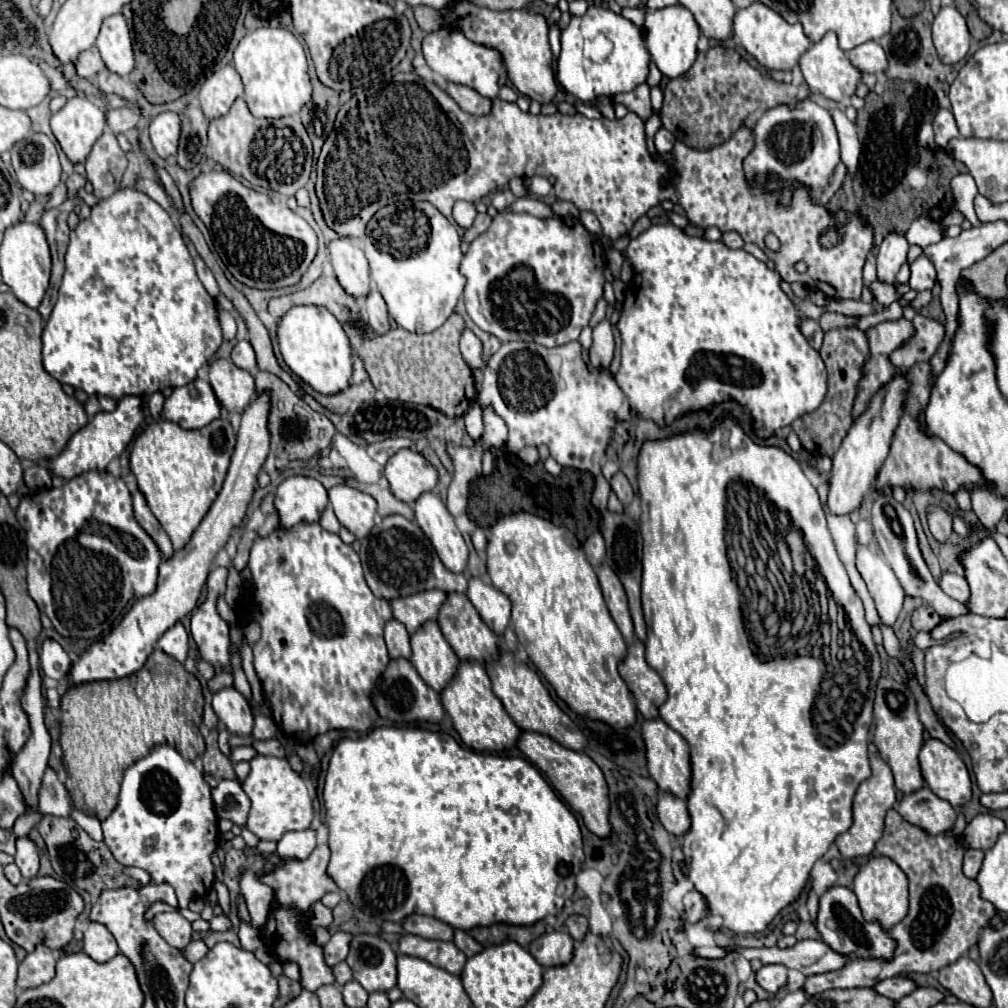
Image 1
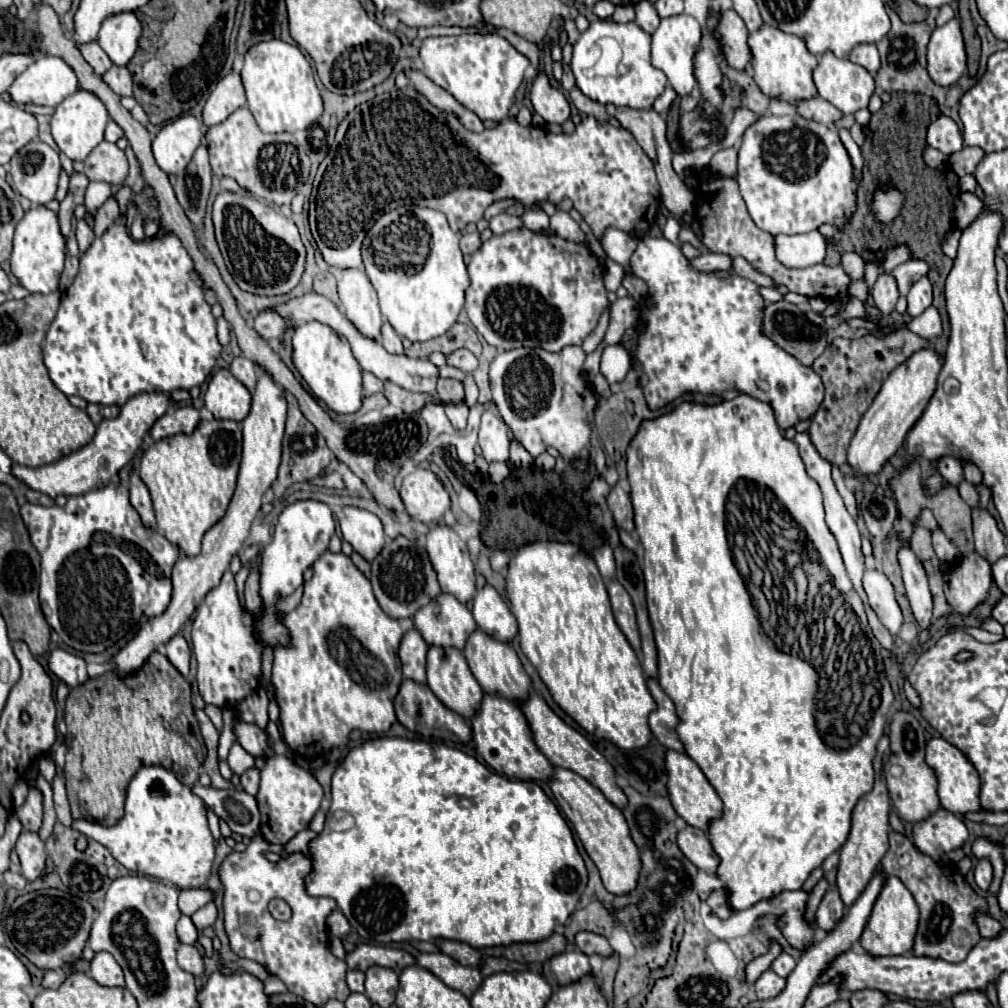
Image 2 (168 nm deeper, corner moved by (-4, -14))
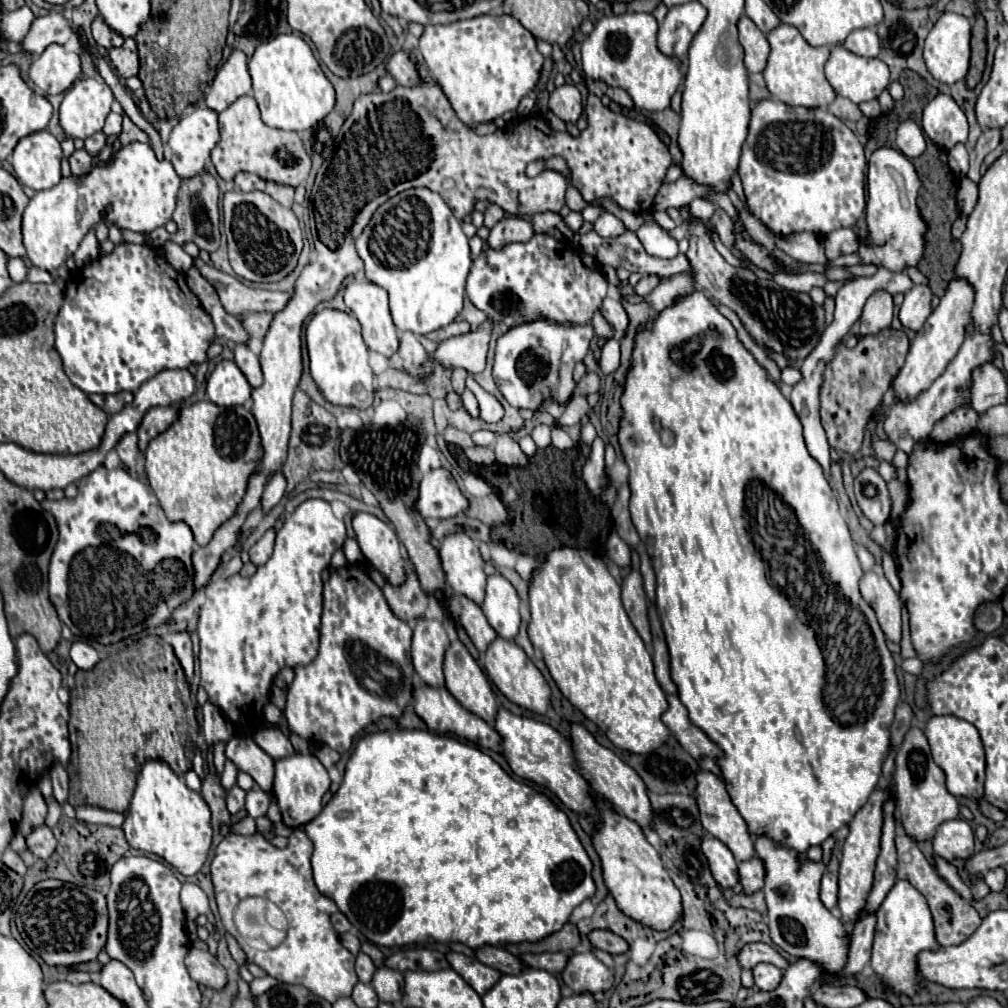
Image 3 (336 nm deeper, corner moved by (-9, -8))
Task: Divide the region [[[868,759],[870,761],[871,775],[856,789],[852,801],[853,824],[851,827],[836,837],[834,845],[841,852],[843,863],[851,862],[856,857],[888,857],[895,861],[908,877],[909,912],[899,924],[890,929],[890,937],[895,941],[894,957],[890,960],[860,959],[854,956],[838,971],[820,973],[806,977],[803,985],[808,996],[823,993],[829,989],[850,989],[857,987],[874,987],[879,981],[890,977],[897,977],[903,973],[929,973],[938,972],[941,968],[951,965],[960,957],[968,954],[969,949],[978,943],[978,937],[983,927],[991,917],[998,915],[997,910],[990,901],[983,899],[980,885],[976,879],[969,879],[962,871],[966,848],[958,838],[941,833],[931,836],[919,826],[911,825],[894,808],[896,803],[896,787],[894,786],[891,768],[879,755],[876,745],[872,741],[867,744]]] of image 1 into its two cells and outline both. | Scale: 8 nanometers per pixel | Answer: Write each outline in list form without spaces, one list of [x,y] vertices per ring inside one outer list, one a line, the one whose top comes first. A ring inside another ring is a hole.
[[[872,741],[867,744],[868,759],[870,761],[871,775],[856,789],[852,801],[853,824],[851,827],[836,837],[834,845],[841,852],[843,863],[851,862],[856,857],[867,858],[874,851],[876,843],[883,835],[884,819],[887,810],[894,808],[896,803],[896,787],[894,786],[891,768],[879,755],[876,745]]]
[[[895,808],[887,810],[883,835],[870,856],[888,857],[908,877],[908,915],[890,929],[890,937],[896,943],[894,957],[882,960],[854,956],[843,969],[806,977],[804,992],[814,996],[829,989],[872,988],[883,979],[903,973],[938,972],[968,954],[969,949],[978,943],[983,927],[998,912],[990,901],[983,899],[977,880],[964,875],[965,850],[958,838],[945,833],[931,836],[919,826],[905,821]]]

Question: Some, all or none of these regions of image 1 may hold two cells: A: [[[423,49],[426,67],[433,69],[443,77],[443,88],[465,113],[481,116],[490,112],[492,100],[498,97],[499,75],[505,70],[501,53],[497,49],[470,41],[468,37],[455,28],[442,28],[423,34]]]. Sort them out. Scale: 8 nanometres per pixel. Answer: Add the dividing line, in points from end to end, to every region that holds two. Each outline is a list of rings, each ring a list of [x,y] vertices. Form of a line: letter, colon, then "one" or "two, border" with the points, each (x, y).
A: two, border (445, 82), (463, 84), (491, 100)

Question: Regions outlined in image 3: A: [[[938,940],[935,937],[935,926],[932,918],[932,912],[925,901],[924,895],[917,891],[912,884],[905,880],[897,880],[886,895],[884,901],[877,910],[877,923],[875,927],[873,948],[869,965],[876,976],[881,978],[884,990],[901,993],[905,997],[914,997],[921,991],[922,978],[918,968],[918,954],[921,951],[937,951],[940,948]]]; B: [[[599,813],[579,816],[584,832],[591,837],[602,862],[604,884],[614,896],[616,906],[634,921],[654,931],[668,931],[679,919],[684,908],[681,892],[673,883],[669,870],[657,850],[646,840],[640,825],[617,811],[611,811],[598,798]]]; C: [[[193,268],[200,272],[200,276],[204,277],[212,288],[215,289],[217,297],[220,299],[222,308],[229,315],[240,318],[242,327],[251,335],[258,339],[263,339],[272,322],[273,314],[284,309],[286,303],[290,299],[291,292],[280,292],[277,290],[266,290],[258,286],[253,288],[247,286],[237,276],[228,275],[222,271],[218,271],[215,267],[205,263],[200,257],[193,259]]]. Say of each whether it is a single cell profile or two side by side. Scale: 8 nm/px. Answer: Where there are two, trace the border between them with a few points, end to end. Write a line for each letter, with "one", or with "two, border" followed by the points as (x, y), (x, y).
A: one
B: one
C: two, border (273, 313), (255, 311), (247, 312), (239, 317)

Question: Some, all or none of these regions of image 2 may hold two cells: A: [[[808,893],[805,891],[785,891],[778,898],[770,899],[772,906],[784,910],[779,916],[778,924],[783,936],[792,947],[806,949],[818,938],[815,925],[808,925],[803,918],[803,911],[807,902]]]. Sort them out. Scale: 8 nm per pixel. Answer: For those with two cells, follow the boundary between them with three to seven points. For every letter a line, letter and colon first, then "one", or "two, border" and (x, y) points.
A: one

